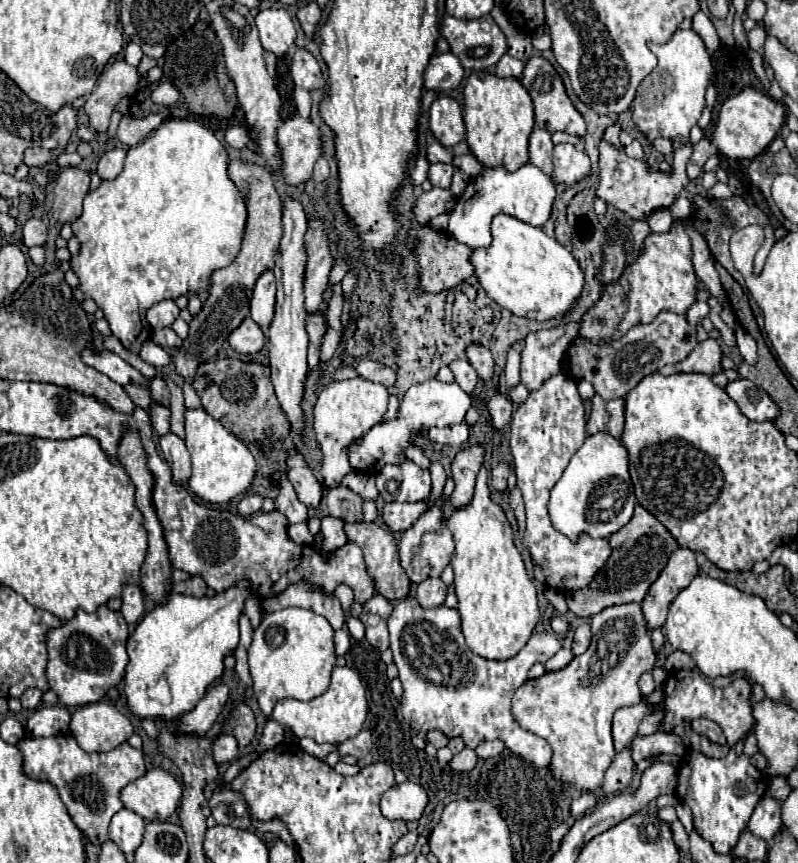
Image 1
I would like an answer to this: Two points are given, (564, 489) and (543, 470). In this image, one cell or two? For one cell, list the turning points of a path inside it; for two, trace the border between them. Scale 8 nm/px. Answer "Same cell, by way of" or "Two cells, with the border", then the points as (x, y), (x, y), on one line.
Two cells, with the border (579, 449), (571, 457), (571, 462), (563, 471), (559, 481), (551, 489), (548, 512), (553, 527)

